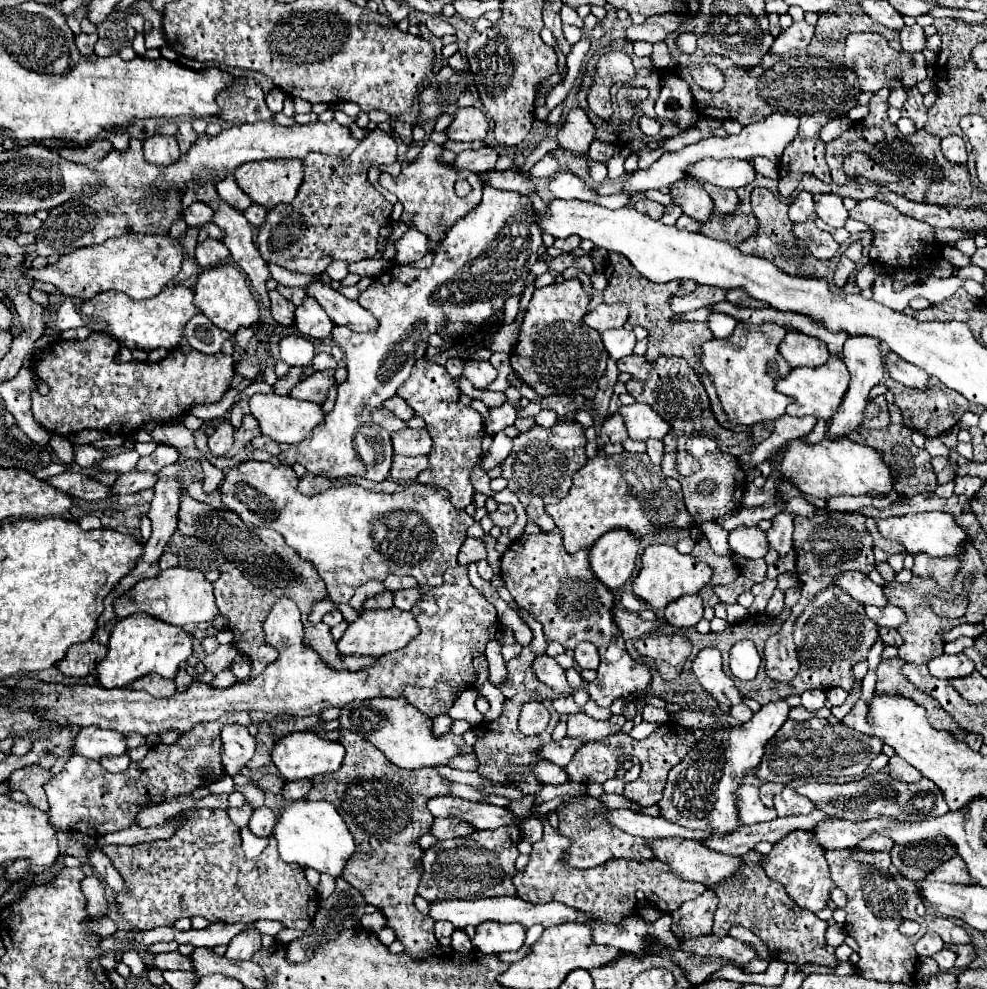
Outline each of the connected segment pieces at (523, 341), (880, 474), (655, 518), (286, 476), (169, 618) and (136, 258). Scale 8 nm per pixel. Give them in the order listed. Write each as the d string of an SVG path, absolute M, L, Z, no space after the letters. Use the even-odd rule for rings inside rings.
M572 279L534 291L528 311L524 313L522 333L514 345L510 361L520 379L538 395L582 395L584 399L594 399L598 379L602 377L608 361L608 353L598 333L606 329L620 329L628 321L630 311L622 303L600 303L590 313L588 309L588 293L582 289L582 285L572 285ZM584 323L592 329L588 329Z
M794 439L786 443L780 451L784 451L784 461L780 465L776 465L774 457L770 457L774 469L780 469L782 475L790 477L802 493L812 497L822 499L832 499L838 495L886 497L894 487L894 475L890 467L884 463L882 453L860 443L852 443L850 439L836 439L836 441L824 439L818 445L808 445L800 439Z
M628 451L612 457L600 453L598 457L588 459L588 463L578 473L574 473L574 483L568 495L556 505L546 505L546 511L560 529L564 547L570 555L592 547L596 539L612 529L626 529L634 537L642 539L644 535L670 527L688 531L694 527L694 521L690 519L682 499L680 481L666 477L646 453ZM646 507L650 511L646 511ZM622 513L626 513L626 521Z
M246 461L238 467L232 467L224 483L220 485L222 505L234 511L244 523L254 527L270 527L280 533L288 547L292 547L298 557L312 563L318 575L324 579L328 595L334 603L348 603L354 595L356 587L364 585L370 579L384 581L386 575L410 575L418 581L418 585L436 587L442 583L442 573L448 567L456 565L456 555L466 539L468 525L474 519L466 511L458 511L448 501L446 489L434 485L412 483L400 493L372 493L360 485L334 487L326 493L318 493L306 497L296 491L298 477L288 465L272 467L270 463Z
M172 567L162 571L162 575L136 583L130 591L114 599L114 611L118 619L142 611L168 625L178 625L178 627L188 627L200 621L214 621L218 615L212 583L204 579L202 573L194 569L184 569L184 567Z
M126 235L104 241L102 245L92 245L90 249L78 249L74 253L62 255L54 265L30 269L26 275L44 283L52 283L62 295L78 297L82 301L112 289L122 291L138 301L158 295L180 271L182 259L182 245L170 235Z

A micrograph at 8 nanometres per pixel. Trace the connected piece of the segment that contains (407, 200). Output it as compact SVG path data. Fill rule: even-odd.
M428 141L424 145L424 151L420 153L420 157L408 165L402 165L402 173L400 177L390 177L386 173L380 175L380 185L386 187L390 193L394 193L398 197L398 201L404 205L404 213L402 213L402 223L406 223L408 227L414 227L418 231L422 231L428 241L430 241L430 253L434 253L438 249L438 245L442 243L442 239L446 237L446 231L456 223L458 217L466 217L478 203L482 197L482 181L476 173L470 171L454 171L450 165L438 163L436 157L442 153L442 146ZM458 179L466 179L472 187L472 193L466 199L460 199L454 193L454 183Z

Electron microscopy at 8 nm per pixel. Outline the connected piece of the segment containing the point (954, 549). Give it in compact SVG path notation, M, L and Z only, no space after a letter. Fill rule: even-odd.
M916 513L916 515L902 515L902 517L890 517L890 519L878 519L880 533L888 539L900 541L908 553L926 553L930 557L958 557L962 553L962 547L970 543L966 531L954 521L952 513Z

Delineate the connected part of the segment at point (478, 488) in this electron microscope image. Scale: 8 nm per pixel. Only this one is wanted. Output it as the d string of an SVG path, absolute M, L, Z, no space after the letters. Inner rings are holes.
M480 460L473 467L471 472L471 483L474 487L476 493L483 493L487 496L491 496L491 488L490 488L490 478L488 473L484 471L480 466Z

